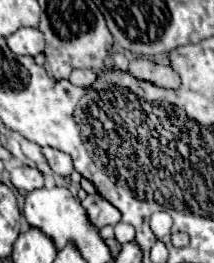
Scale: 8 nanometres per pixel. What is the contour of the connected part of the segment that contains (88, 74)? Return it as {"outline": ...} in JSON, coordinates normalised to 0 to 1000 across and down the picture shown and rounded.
{"outline":[[[350,266],[322,297],[322,312],[369,335],[425,335],[444,304],[453,304],[453,281],[435,266]]]}

